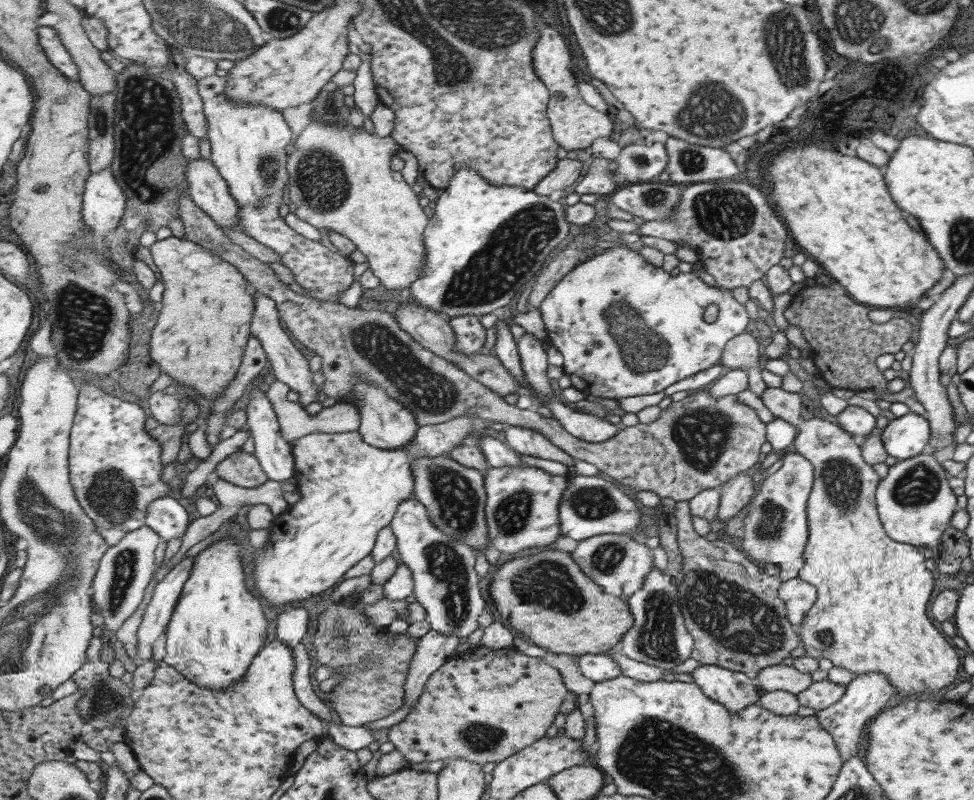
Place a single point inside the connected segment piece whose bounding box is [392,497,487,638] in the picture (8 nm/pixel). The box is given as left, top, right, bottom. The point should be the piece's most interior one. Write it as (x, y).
(446, 585)

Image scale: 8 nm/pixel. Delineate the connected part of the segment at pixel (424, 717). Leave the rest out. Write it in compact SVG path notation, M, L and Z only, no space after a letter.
M511 645L495 650L485 646L476 646L473 650L464 652L458 656L452 656L441 668L438 668L432 674L432 677L425 685L423 694L419 697L416 707L400 723L388 729L388 740L396 747L396 750L401 752L401 755L409 764L438 760L449 762L451 759L465 759L479 764L501 763L503 760L515 756L518 752L533 745L547 734L547 730L555 722L555 718L557 718L559 708L561 708L563 702L568 698L573 698L573 694L569 693L570 691L566 685L565 678L563 678L562 671L552 664L543 662L541 657L526 656Z

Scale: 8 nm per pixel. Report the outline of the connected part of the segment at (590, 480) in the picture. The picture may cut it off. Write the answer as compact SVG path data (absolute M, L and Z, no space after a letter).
M591 476L571 478L569 489L562 498L559 518L562 523L562 534L575 541L583 541L602 534L635 534L641 524L643 512L629 494L619 486L607 482L607 479Z

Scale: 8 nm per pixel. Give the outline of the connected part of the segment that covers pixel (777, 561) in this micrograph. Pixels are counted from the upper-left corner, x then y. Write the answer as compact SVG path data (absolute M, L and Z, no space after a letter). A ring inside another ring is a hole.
M787 453L781 458L779 469L763 479L761 489L751 500L743 518L741 550L747 558L760 564L774 564L780 570L799 570L803 566L808 534L805 506L811 491L812 473L812 464L806 458Z

